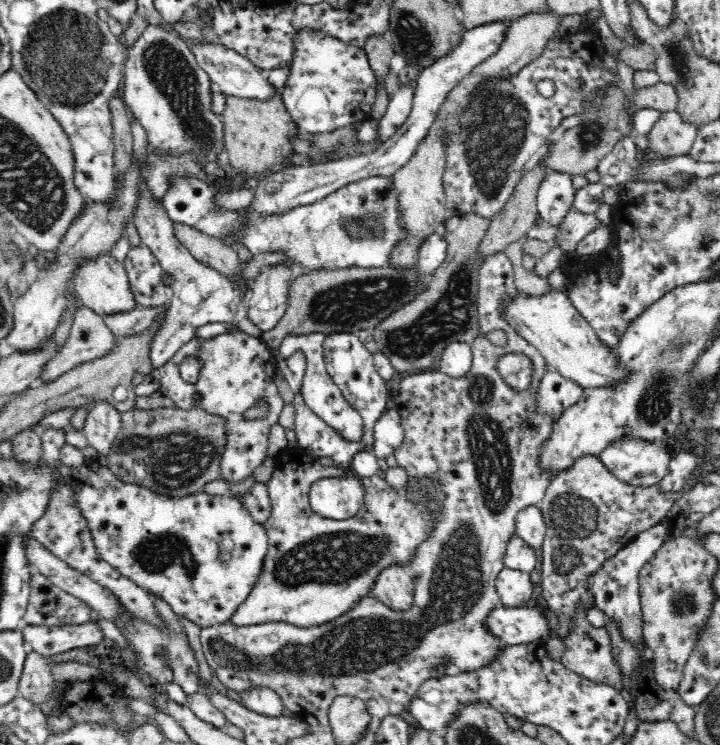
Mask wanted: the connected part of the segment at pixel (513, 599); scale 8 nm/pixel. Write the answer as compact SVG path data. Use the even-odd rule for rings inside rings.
M504 567L498 573L495 585L504 607L520 608L534 604L536 586L528 573Z

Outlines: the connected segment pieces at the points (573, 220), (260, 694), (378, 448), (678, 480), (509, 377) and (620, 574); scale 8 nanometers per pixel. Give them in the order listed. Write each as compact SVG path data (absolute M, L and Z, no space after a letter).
M574 209L562 222L562 232L555 239L564 252L574 252L578 243L601 226L605 226L596 215L581 214Z
M253 686L249 690L240 692L240 697L242 706L266 717L283 716L286 707L282 697L266 686Z
M386 409L374 425L373 455L386 458L392 454L404 442L404 433L399 412Z
M681 452L668 462L668 472L660 482L664 492L680 493L687 488L688 478L699 467L699 458L693 453Z
M510 353L501 356L497 364L504 382L516 390L526 390L533 383L532 363L522 353Z
M658 523L641 532L636 538L622 547L603 567L588 579L589 591L595 598L595 606L606 613L606 618L621 624L621 633L626 640L643 640L643 613L640 600L640 569L656 554L666 539L666 525Z

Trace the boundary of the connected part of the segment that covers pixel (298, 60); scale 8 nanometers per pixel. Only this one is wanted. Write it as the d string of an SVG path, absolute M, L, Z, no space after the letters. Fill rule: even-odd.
M315 28L298 30L292 38L292 47L294 47L294 56L289 66L290 74L287 76L281 95L287 111L300 131L312 134L329 133L337 128L359 124L370 118L372 104L378 94L379 82L363 48L346 44Z

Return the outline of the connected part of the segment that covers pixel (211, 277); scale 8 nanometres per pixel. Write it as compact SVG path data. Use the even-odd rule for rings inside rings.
M145 176L136 182L136 195L139 200L135 206L133 223L138 230L142 245L156 256L164 273L172 275L174 279L172 303L166 312L164 322L158 328L159 332L151 339L150 365L152 365L152 370L156 372L161 366L164 366L186 342L196 337L197 328L210 324L210 322L227 322L245 334L261 338L263 331L254 326L247 317L246 294L250 291L248 290L249 280L256 279L265 267L279 263L289 265L288 257L284 253L270 252L256 255L249 264L242 264L242 279L246 281L246 286L233 282L230 278L221 276L216 270L196 261L188 249L178 241L174 222L170 219L163 201L158 201L147 188Z

